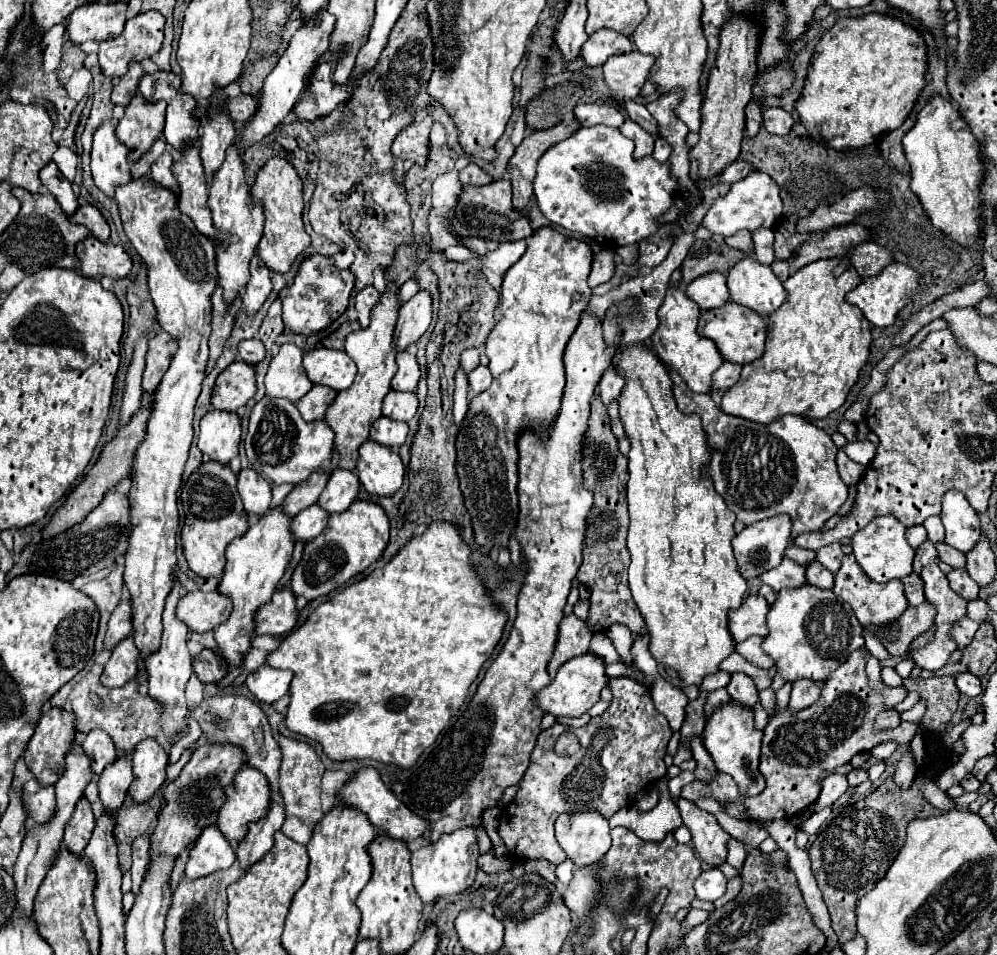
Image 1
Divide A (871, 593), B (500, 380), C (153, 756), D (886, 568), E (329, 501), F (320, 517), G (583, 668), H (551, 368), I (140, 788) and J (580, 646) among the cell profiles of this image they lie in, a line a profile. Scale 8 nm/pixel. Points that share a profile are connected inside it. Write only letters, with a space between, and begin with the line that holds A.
A
B H
C I
D
E
F
G
J

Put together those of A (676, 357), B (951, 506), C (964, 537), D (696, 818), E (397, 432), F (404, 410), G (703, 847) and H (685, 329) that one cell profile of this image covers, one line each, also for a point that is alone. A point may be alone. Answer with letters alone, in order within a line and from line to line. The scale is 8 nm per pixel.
A H
B C
D G
E
F

